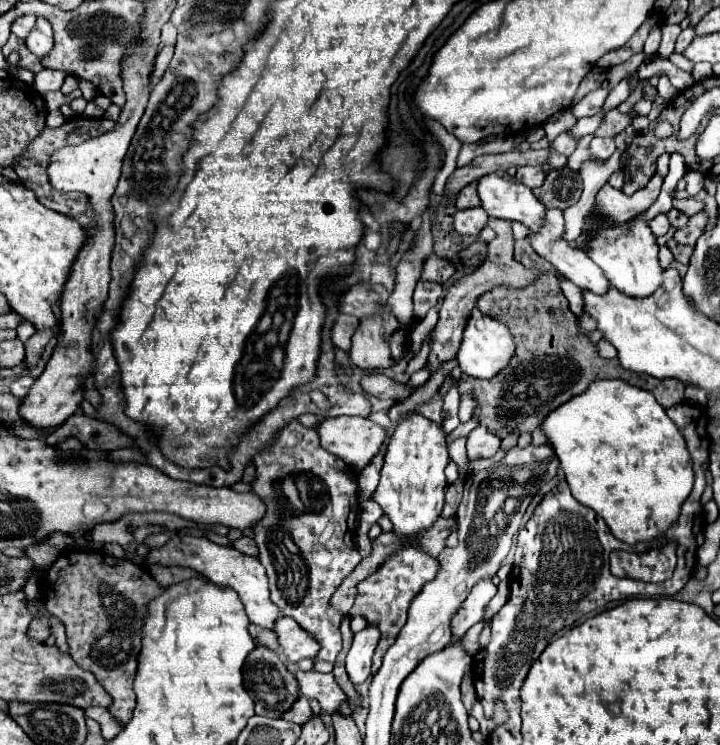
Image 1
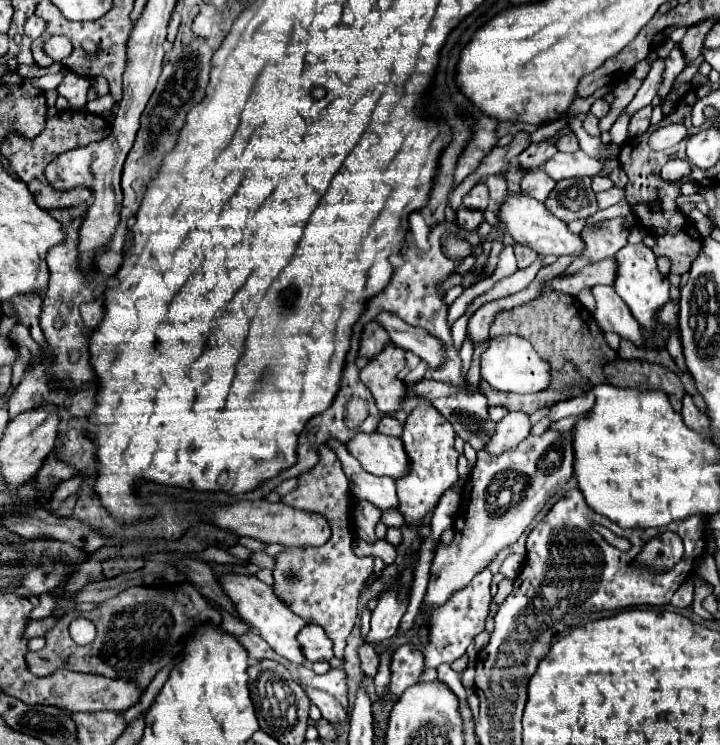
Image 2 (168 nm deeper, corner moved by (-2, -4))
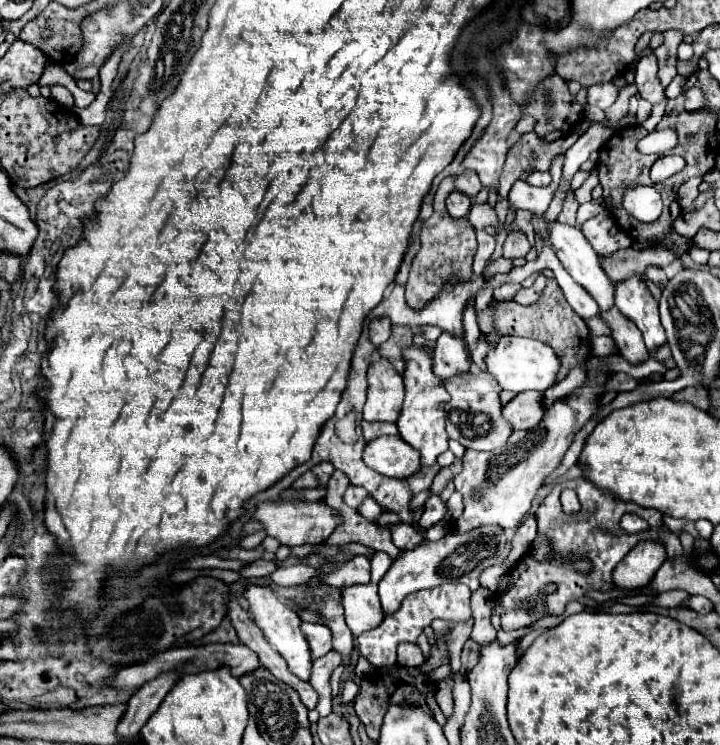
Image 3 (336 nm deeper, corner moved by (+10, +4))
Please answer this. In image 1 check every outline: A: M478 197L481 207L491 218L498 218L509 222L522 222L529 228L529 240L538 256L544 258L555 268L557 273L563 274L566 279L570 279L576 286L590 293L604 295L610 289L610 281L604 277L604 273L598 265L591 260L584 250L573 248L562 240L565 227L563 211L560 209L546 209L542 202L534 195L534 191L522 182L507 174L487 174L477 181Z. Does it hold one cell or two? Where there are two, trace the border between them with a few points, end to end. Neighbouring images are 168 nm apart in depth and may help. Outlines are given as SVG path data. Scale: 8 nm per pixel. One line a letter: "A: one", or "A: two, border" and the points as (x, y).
A: two, border (547, 209), (539, 230), (531, 233)

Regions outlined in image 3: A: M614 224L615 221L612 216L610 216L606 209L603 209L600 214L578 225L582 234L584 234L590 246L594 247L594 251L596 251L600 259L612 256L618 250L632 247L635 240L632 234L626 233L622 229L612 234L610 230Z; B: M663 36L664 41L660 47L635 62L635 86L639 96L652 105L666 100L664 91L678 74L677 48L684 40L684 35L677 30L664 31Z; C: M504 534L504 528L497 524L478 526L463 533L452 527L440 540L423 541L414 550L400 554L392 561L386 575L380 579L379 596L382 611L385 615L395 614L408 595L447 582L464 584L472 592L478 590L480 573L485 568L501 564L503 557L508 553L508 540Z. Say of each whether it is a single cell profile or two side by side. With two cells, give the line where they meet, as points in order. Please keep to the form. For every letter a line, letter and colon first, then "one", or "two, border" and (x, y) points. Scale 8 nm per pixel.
A: one
B: two, border (652, 52), (657, 66), (656, 77), (664, 88)
C: one

